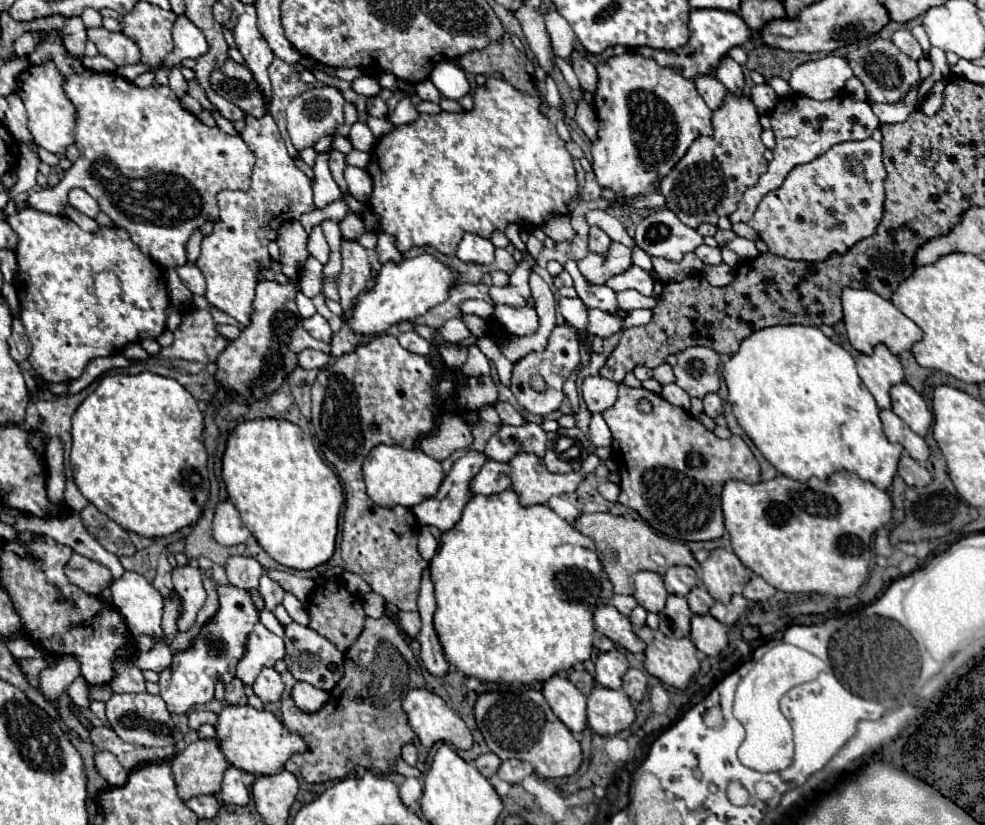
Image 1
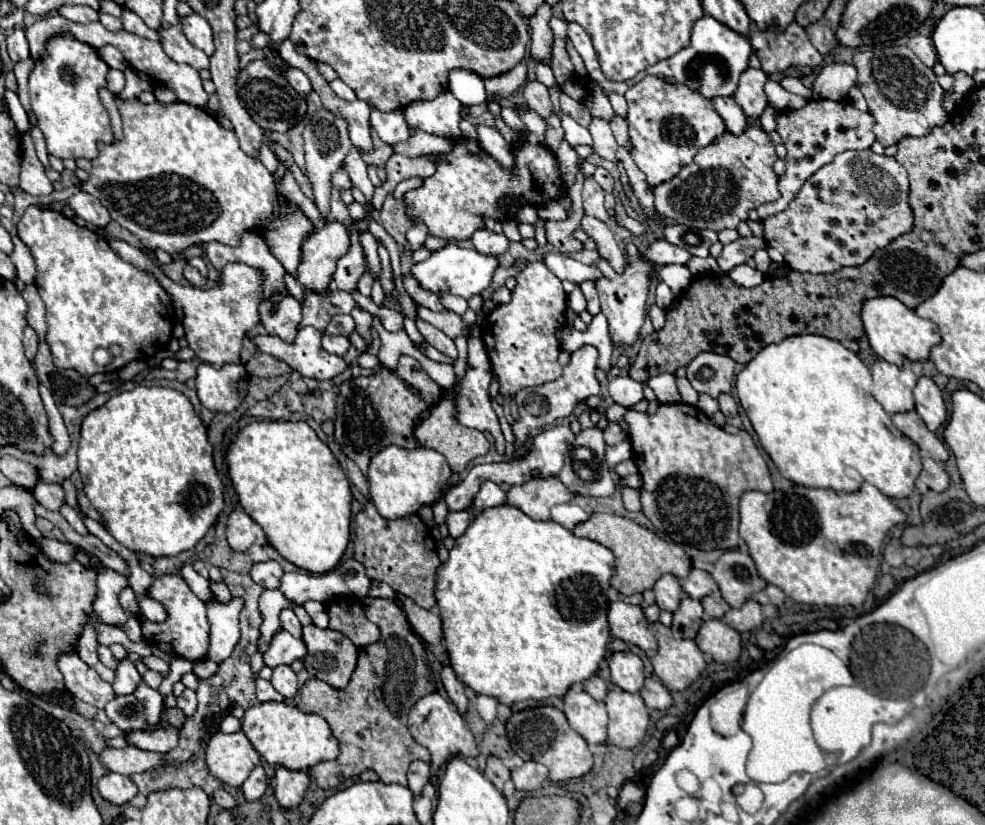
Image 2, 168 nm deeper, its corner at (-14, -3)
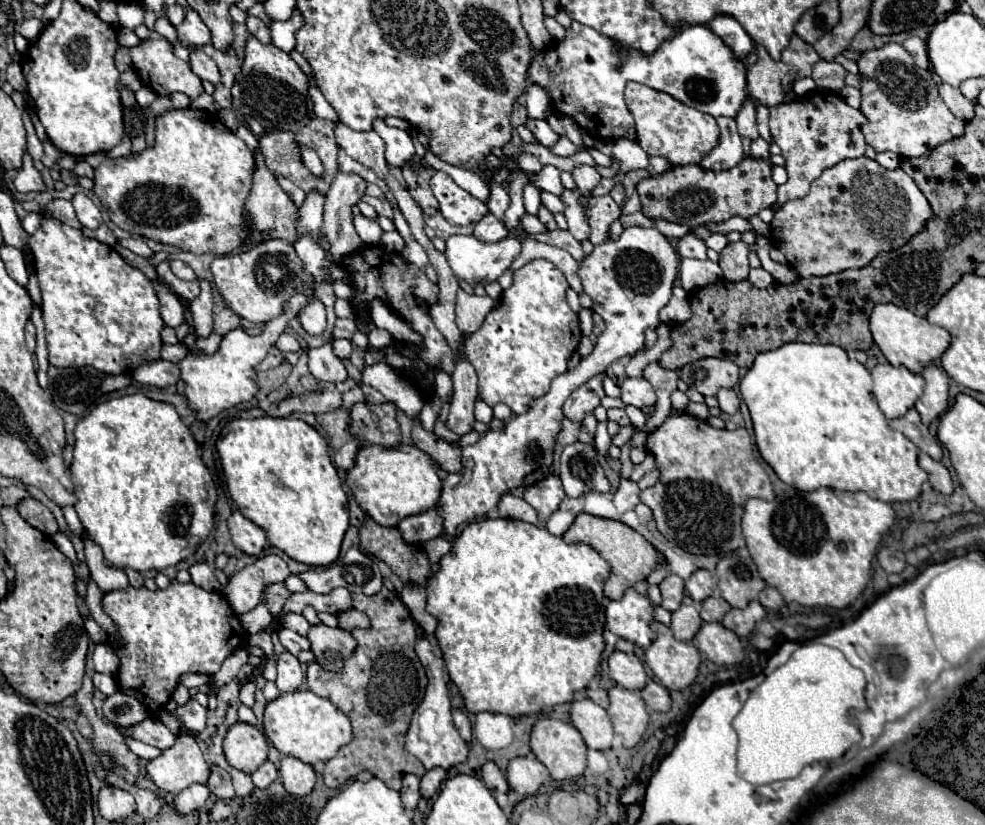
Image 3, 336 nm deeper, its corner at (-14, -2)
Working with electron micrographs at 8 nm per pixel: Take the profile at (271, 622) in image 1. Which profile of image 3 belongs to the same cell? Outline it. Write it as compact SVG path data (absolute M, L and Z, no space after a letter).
M287 614L287 616L283 616L283 626L295 630L301 636L307 636L307 630L311 624L301 614Z

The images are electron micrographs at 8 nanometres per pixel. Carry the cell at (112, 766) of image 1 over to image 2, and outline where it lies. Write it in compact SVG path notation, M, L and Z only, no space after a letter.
M107 773L97 783L99 795L111 805L125 805L137 795L137 785L119 773Z

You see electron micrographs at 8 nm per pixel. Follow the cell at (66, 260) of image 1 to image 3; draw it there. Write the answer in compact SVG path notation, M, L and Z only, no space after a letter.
M41 216L41 226L31 236L29 248L35 258L35 272L43 292L41 312L51 366L91 366L105 374L123 374L131 368L131 360L135 360L135 368L141 362L159 360L163 346L161 330L165 326L159 312L161 302L153 282L139 268L127 264L111 246L101 244L95 238L87 238L81 230L75 230L51 216Z

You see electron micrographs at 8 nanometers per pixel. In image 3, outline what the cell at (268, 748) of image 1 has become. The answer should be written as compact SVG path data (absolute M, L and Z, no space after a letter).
M297 690L291 694L281 694L277 700L265 706L263 730L267 740L285 756L299 758L305 764L325 762L333 758L341 746L349 744L353 738L349 718L337 710L327 698L311 694L311 690Z

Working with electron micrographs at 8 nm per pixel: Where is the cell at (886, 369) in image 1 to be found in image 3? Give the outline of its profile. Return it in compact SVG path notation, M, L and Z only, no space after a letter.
M883 362L871 370L871 376L873 396L889 420L907 414L923 392L923 376L909 372L905 366L891 366L889 362Z

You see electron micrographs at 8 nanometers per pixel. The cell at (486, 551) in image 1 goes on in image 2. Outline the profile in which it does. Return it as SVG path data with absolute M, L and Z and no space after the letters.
M501 505L501 507L489 507L481 511L467 527L467 531L455 539L453 549L449 551L447 563L443 563L437 571L437 585L435 585L435 599L439 607L439 615L443 619L443 633L445 633L445 645L449 649L451 657L451 667L457 675L457 679L471 687L475 693L495 697L499 703L513 705L517 701L543 701L549 697L563 697L567 689L575 683L587 681L595 671L597 665L605 659L607 653L607 643L611 639L609 635L609 625L607 625L607 609L609 609L609 579L615 573L615 557L613 553L591 541L591 539L579 539L573 537L573 533L559 523L553 521L533 521L529 519L521 509L511 507L511 505Z

